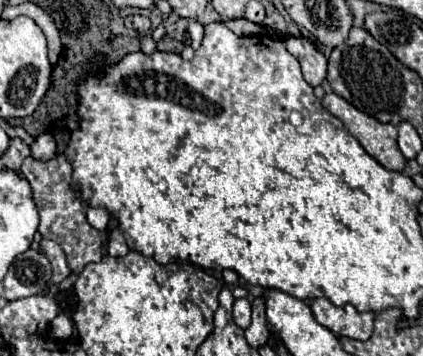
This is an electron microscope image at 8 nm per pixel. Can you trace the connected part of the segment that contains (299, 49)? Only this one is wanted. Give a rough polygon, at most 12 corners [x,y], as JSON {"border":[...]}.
{"border":[[304,37],[286,49],[300,61],[306,83],[326,79],[328,59]]}

